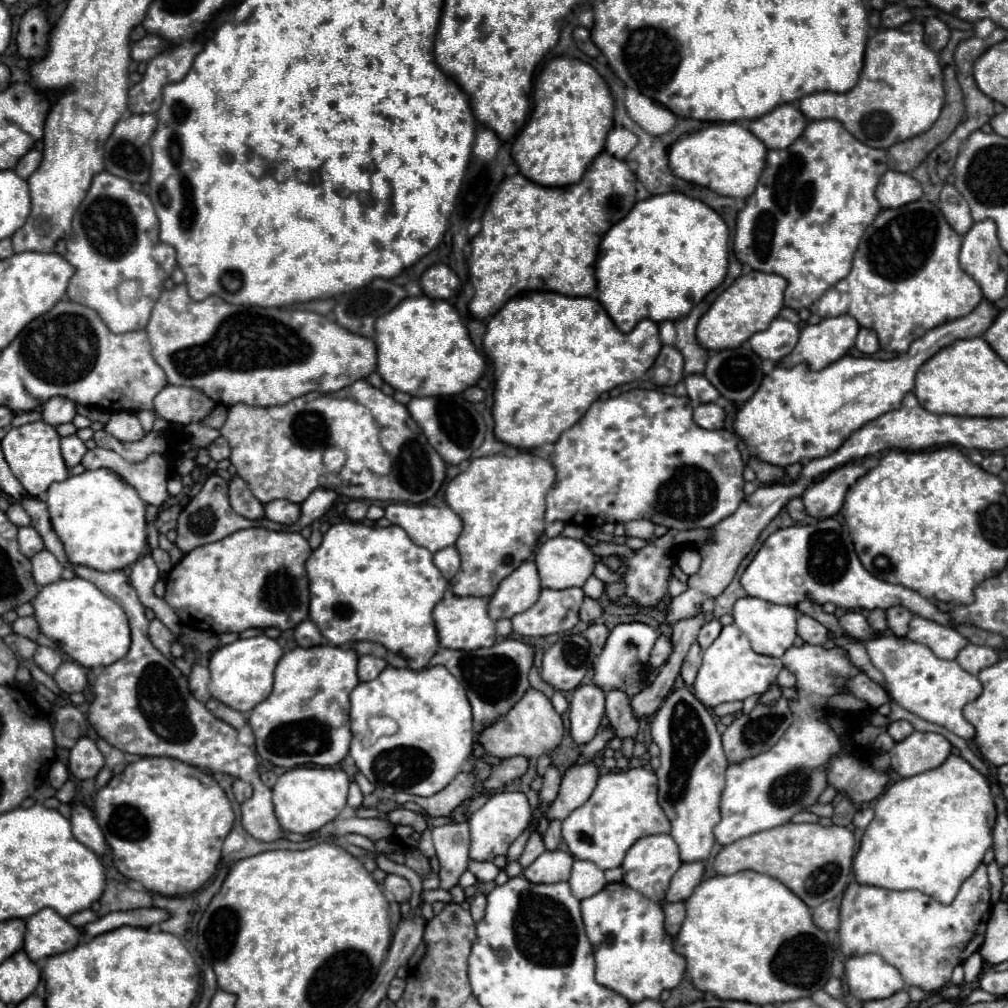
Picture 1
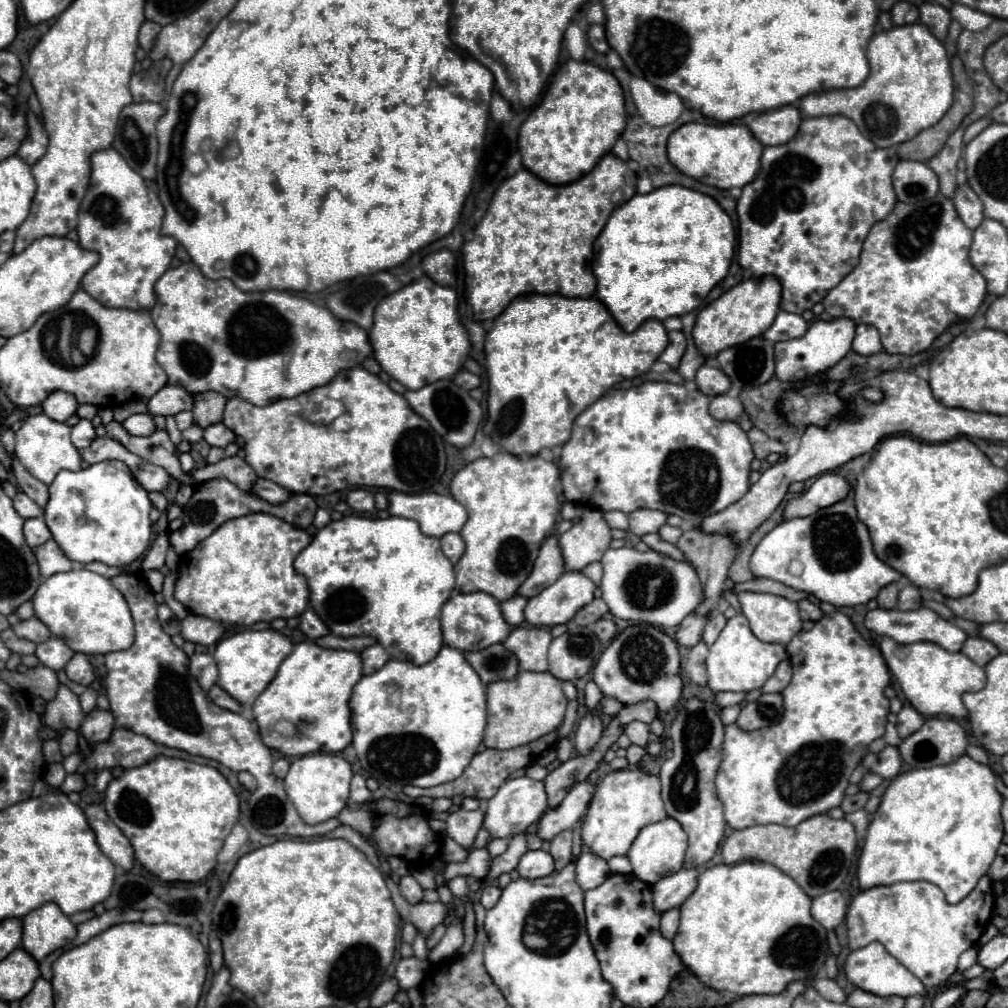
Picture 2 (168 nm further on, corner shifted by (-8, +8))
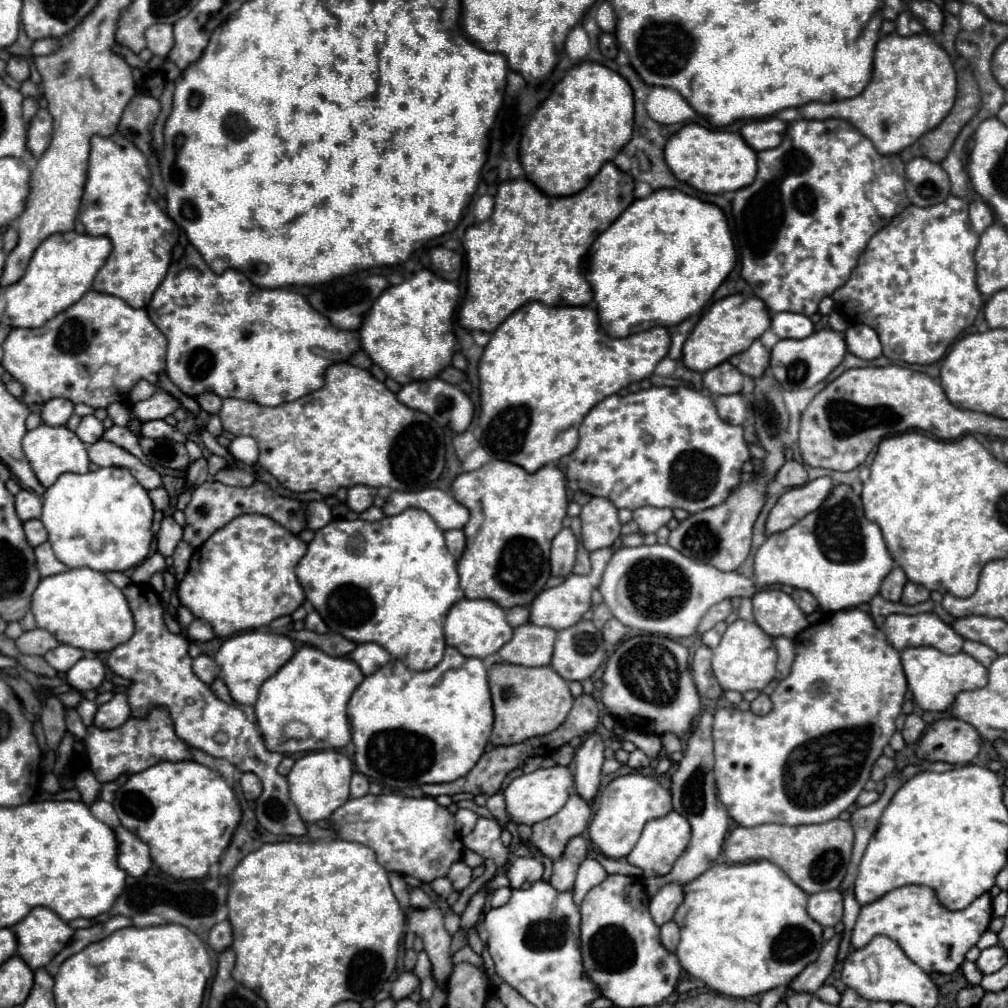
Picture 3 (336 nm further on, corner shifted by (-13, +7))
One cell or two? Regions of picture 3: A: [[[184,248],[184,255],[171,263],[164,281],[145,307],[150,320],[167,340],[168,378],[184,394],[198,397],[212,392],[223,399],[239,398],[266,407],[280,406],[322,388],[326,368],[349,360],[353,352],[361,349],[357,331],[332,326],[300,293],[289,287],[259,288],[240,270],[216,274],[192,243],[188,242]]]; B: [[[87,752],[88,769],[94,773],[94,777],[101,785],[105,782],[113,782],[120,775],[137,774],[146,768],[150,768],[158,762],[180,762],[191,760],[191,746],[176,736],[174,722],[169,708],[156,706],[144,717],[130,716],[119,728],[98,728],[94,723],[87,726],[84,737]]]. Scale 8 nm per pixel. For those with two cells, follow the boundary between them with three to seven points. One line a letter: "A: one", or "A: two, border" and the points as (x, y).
A: one
B: one

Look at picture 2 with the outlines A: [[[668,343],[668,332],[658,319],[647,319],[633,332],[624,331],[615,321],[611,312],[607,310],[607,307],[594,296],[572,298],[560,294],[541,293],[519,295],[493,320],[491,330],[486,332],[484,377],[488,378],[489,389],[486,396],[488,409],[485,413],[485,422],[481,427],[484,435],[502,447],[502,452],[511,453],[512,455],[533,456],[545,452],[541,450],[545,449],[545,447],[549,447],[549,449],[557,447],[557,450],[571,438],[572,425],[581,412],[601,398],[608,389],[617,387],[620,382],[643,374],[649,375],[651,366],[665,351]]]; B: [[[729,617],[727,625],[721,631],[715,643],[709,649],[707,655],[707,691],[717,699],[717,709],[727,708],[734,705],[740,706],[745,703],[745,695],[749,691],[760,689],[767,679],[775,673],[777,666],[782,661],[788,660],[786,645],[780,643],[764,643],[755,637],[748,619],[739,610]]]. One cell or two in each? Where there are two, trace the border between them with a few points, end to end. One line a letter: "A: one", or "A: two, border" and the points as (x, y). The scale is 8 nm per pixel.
A: one
B: two, border (746, 693), (742, 691), (719, 691), (713, 695)

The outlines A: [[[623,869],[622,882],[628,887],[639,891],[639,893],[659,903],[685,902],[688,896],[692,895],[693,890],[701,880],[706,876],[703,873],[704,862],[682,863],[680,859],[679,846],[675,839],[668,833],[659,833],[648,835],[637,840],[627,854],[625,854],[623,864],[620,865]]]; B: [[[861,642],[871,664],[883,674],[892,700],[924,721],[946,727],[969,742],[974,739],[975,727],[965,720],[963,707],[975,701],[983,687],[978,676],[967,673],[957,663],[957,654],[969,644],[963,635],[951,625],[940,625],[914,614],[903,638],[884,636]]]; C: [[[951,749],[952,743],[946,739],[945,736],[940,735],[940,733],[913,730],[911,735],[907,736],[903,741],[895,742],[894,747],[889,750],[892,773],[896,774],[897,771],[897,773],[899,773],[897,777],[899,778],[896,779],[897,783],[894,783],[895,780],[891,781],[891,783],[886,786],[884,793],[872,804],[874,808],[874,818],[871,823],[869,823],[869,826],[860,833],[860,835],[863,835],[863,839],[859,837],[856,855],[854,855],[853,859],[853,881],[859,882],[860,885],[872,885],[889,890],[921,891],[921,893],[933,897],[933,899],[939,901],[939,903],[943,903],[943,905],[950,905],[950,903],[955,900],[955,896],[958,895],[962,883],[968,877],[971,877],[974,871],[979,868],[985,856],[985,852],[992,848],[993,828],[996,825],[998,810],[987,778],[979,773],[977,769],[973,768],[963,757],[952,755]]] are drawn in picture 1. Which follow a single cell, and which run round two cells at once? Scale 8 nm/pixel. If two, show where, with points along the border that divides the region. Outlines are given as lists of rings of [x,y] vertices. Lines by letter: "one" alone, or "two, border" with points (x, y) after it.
A: two, border (682, 863), (670, 878), (663, 898), (664, 901)
B: two, border (901, 639), (920, 642), (925, 644), (938, 657), (955, 660)
C: two, border (951, 755), (939, 766), (929, 768), (918, 774), (899, 778)

